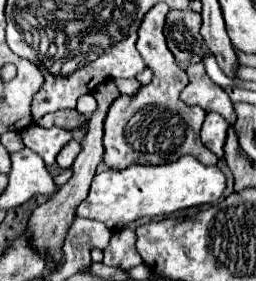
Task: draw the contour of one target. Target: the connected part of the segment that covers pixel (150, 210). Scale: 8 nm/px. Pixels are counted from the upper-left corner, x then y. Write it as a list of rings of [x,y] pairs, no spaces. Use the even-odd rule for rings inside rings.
[[[181,156],[177,162],[163,166],[133,164],[125,170],[103,170],[95,174],[89,196],[79,208],[81,218],[99,220],[111,232],[125,228],[139,218],[169,216],[193,206],[213,204],[225,190],[225,176],[217,166],[205,166],[193,156]]]

